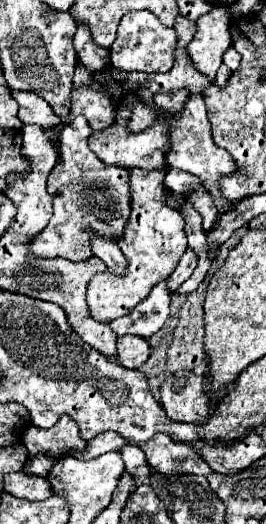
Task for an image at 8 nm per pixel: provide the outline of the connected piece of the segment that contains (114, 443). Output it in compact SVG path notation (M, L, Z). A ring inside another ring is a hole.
M104 431L104 433L100 433L96 439L92 439L88 443L88 449L84 453L68 453L68 455L74 455L78 459L92 459L92 457L98 457L98 455L108 453L108 451L118 451L124 443L126 443L126 439L120 437L118 433Z

